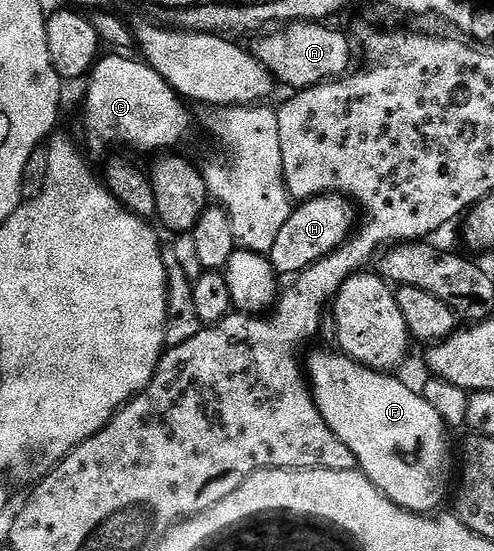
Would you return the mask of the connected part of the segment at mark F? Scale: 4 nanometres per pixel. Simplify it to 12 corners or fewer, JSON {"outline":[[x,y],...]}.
{"outline":[[332,348],[312,398],[360,473],[425,516],[450,494],[442,416]]}

